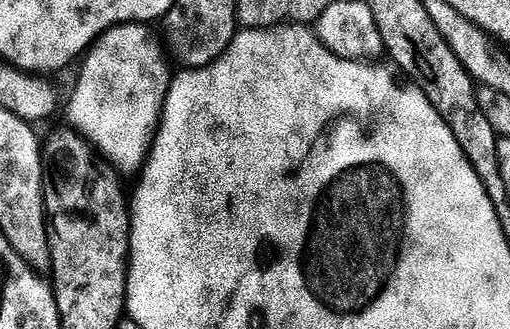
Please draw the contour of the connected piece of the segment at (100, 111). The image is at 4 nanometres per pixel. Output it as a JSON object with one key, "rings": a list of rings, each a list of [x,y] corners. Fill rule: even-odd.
{"rings":[[[129,23],[115,25],[107,33],[101,33],[83,58],[84,66],[80,69],[72,102],[68,105],[68,117],[73,121],[69,122],[92,142],[105,161],[124,175],[136,175],[143,170],[152,147],[152,138],[160,123],[160,115],[164,112],[162,95],[172,86],[174,76],[173,70],[168,70],[169,58],[165,46],[158,40],[157,34],[155,37],[148,29],[151,28],[144,23]]]}

